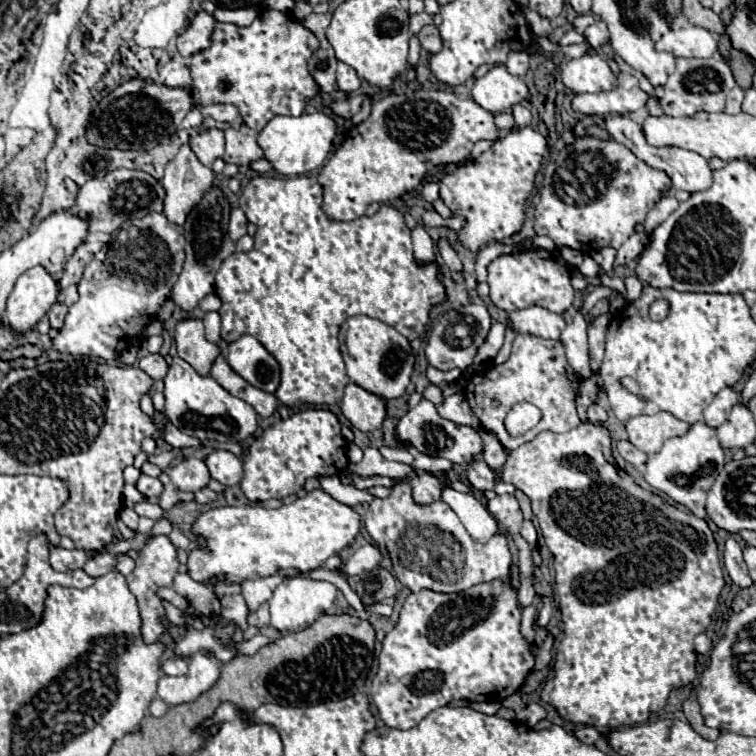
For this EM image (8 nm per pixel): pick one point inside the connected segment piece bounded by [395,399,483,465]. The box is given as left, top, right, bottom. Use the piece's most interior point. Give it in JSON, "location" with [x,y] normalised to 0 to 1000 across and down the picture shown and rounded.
{"location":[557,563]}

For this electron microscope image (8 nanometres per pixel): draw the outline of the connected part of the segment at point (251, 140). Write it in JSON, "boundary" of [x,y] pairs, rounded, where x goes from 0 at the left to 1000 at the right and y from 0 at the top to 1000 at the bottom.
{"boundary":[[[303,168],[298,173],[298,181],[300,181],[300,202],[295,205],[295,210],[300,216],[329,218],[329,216],[351,208],[348,197],[340,189],[340,179],[337,176]]]}

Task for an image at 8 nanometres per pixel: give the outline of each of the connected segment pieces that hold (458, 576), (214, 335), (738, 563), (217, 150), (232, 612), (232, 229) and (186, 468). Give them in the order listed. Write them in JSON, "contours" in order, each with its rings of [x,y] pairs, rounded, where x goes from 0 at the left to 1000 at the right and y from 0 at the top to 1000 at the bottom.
{"contours":[[[[530,636],[530,642],[522,642],[517,647],[517,655],[512,660],[493,660],[488,665],[488,673],[483,679],[483,697],[485,705],[493,710],[493,716],[504,716],[504,721],[515,729],[515,737],[520,742],[522,761],[530,774],[541,776],[544,782],[570,779],[578,784],[610,784],[618,782],[626,774],[634,771],[649,771],[655,766],[673,769],[673,753],[676,753],[676,726],[673,726],[673,710],[671,708],[652,708],[647,718],[636,721],[626,716],[612,694],[594,697],[594,684],[602,679],[594,673],[589,663],[575,663],[567,668],[552,668],[544,657],[544,644],[538,636]]],[[[271,414],[269,419],[269,430],[271,430],[271,446],[282,454],[287,454],[290,446],[290,435],[292,435],[292,422],[290,414]]],[[[964,710],[962,718],[959,718],[959,731],[956,731],[956,739],[959,739],[959,753],[964,758],[964,763],[970,766],[972,774],[978,776],[993,776],[996,774],[996,766],[991,763],[991,753],[983,742],[983,731],[980,731],[980,724],[978,718]]],[[[274,171],[269,176],[261,176],[258,181],[253,181],[250,192],[271,221],[279,221],[279,216],[298,202],[295,173],[290,171]]],[[[292,790],[292,800],[295,800],[295,816],[299,820],[311,821],[320,835],[328,831],[329,806],[321,790]]],[[[313,274],[313,276],[306,276],[306,292],[303,292],[303,313],[308,319],[313,319],[316,313],[321,313],[327,308],[327,287],[324,282]]],[[[258,604],[242,607],[237,615],[226,618],[224,631],[226,631],[226,639],[234,647],[255,649],[255,652],[274,644],[276,636],[279,636],[279,628],[276,628],[276,620],[274,620],[271,610],[258,607]]]]}

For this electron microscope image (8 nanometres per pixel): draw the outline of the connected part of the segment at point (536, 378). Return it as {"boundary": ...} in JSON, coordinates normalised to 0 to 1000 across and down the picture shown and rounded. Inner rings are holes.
{"boundary":[[[687,440],[679,448],[679,462],[668,480],[642,488],[639,493],[628,493],[615,512],[615,525],[623,536],[623,544],[634,552],[636,565],[652,573],[668,594],[684,594],[687,589],[702,583],[710,573],[721,567],[731,573],[750,573],[753,567],[763,565],[769,557],[761,541],[761,522],[763,522],[763,499],[758,496],[747,475],[747,462],[742,451],[716,448],[697,440]],[[681,530],[700,530],[708,538],[716,538],[718,546],[713,562],[689,578],[673,575],[665,562],[665,554],[671,544],[681,536]]]}

